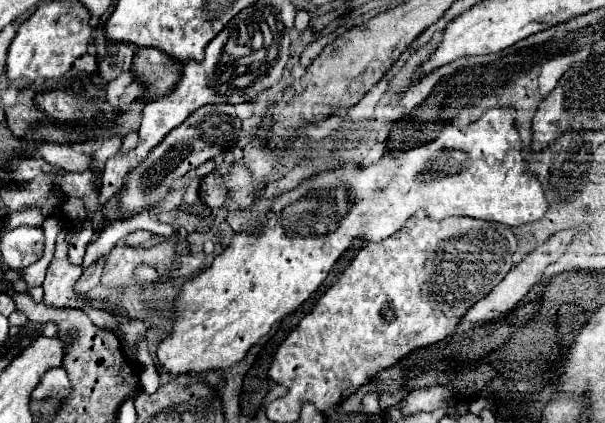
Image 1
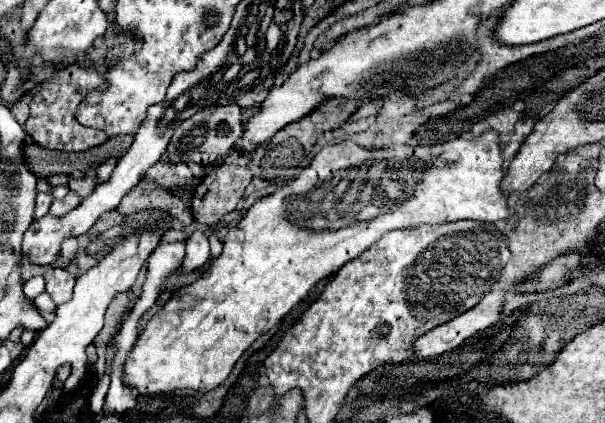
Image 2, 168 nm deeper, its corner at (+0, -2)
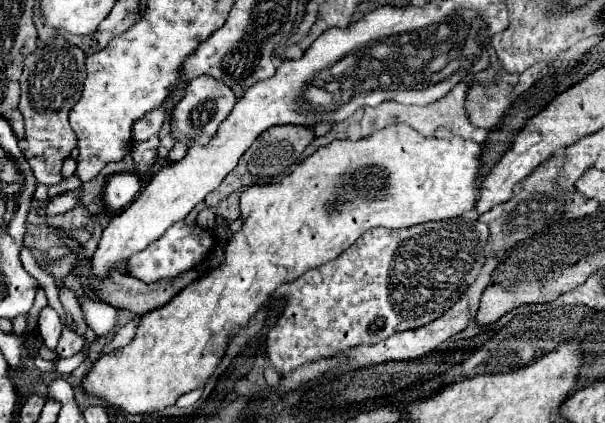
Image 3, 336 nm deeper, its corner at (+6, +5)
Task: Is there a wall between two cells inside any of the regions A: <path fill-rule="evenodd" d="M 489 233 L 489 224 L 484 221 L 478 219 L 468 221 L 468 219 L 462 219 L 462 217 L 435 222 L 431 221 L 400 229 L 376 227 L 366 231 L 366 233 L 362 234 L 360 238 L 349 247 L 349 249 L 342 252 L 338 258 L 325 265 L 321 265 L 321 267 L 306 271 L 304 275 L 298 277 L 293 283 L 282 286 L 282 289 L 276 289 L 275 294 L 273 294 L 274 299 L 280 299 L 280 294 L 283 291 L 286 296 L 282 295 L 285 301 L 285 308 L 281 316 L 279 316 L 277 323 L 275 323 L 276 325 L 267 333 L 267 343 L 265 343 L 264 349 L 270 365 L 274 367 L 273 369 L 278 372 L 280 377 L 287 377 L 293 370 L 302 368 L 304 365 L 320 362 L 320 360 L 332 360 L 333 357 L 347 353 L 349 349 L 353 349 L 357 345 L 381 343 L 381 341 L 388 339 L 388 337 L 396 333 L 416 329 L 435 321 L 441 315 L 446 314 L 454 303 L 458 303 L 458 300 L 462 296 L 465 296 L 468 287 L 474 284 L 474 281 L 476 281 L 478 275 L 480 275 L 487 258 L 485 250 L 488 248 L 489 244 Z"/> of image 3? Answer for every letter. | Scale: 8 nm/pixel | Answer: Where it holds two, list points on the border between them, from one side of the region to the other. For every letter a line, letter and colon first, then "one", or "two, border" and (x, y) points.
A: one

